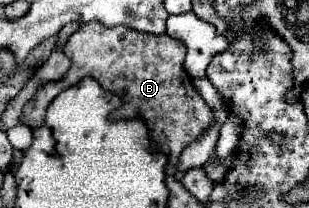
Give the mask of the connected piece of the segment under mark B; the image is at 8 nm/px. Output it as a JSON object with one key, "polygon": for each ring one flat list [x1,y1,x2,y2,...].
{"polygon":[[97,21,89,23,89,25,83,25,79,27,71,37,69,41,65,43,65,55,71,59,71,69,67,71,67,75,57,81,57,83,47,83,39,89,39,93,27,101,27,105,23,107,23,115,21,115,21,123,29,125,29,127,37,127,43,123,45,119,45,111,49,107,49,103,67,87,79,83,83,77,93,77,99,81,99,85,103,89,109,89,109,91,115,91,117,95,121,95,123,99,123,107,117,109,117,113,113,113,115,119,131,119,135,117,137,113,143,115,143,119,147,121,149,125,149,131,151,131,151,139,153,143,169,155,169,159,179,159,183,149,195,141,199,137,199,133,213,121,213,113,211,109,205,105,205,101,201,99,201,95,197,93,195,85,193,85,193,79,187,77,187,73,183,71,183,57,185,57,185,51,183,51,183,43,177,41,175,37,169,37,167,33,163,35,151,35,151,33,139,33,135,29,129,29,129,27,105,27,105,25,97,25]]}

